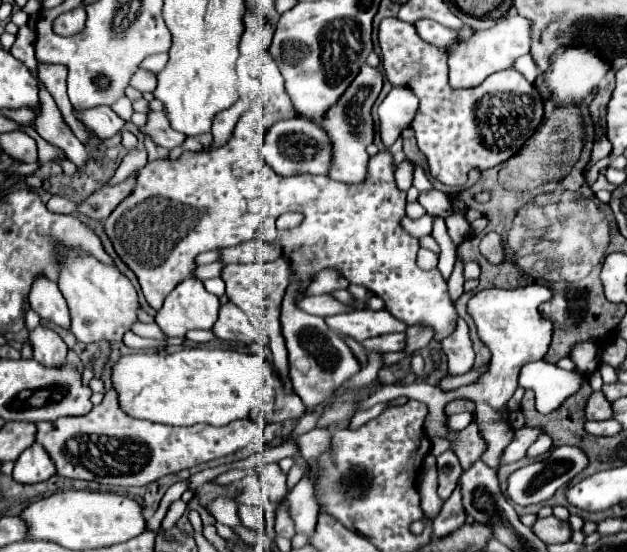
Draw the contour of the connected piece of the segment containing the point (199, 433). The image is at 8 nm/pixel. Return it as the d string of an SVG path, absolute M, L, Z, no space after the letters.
M108 389L104 395L104 401L96 407L92 407L90 413L82 417L62 417L56 421L42 421L38 423L38 435L36 441L46 447L52 461L56 463L58 475L68 479L82 479L82 481L96 481L102 485L114 485L114 487L132 487L132 485L148 485L168 473L178 473L182 469L196 467L200 463L214 461L218 457L232 455L250 443L262 443L264 441L264 425L258 421L234 421L234 423L214 423L212 425L194 425L194 427L170 427L170 425L158 425L150 421L134 419L118 407L118 393L114 389Z

